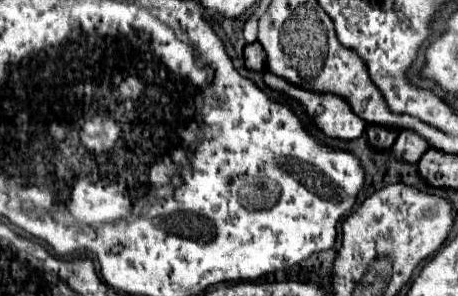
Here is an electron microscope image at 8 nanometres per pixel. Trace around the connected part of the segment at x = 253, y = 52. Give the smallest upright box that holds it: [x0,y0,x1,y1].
[244,41,266,71]

